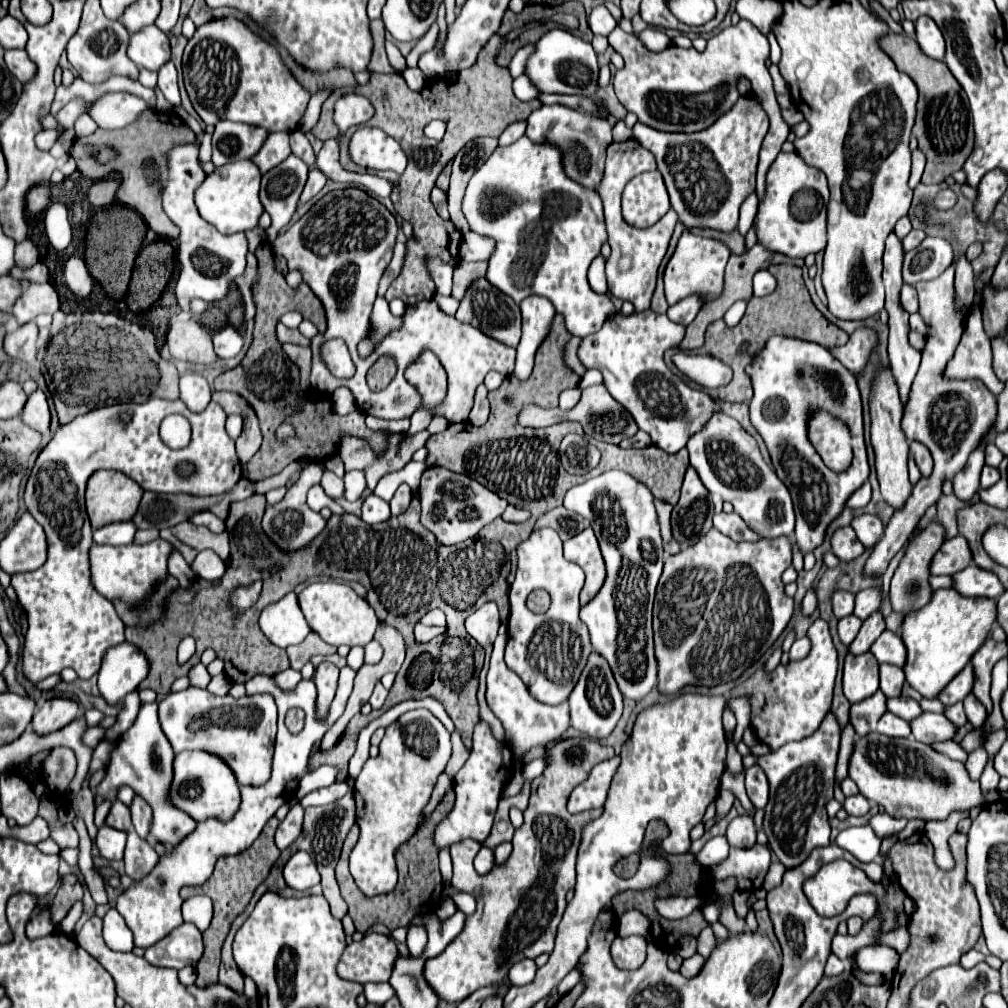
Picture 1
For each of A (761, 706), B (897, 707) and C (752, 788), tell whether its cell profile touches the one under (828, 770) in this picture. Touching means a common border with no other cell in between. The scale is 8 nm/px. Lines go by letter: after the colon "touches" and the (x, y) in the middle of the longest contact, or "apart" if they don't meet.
A: touches (804, 738)
B: apart
C: touches (768, 783)

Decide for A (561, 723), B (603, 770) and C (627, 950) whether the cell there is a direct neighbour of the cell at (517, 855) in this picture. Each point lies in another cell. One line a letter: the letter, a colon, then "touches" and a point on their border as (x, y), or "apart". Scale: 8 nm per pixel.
A: touches (553, 743)
B: touches (579, 784)
C: apart

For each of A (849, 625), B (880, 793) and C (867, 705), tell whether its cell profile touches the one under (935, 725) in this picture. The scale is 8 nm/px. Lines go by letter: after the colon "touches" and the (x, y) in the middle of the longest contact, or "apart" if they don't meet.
A: apart
B: touches (921, 741)
C: apart

